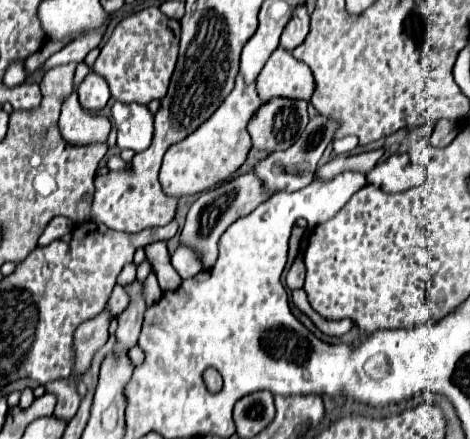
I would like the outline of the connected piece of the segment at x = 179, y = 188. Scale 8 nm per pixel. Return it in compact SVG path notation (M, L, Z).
M238 74L234 90L228 94L222 106L208 118L208 122L204 122L194 134L190 134L190 138L174 144L166 152L160 168L160 184L164 194L176 198L186 194L198 194L230 178L244 164L248 150L252 148L246 126L258 112L260 104L262 102L256 92L256 82L246 84L242 74Z

